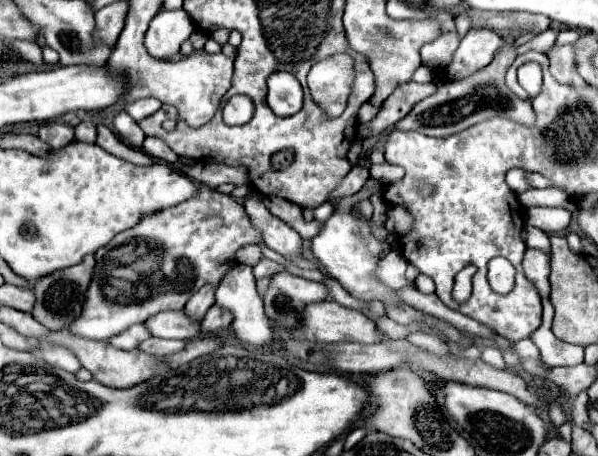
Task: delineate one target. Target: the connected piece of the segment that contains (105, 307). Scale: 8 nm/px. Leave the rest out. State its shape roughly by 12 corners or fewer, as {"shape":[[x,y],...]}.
{"shape":[[203,185],[95,253],[69,331],[107,339],[217,287],[261,241]]}

